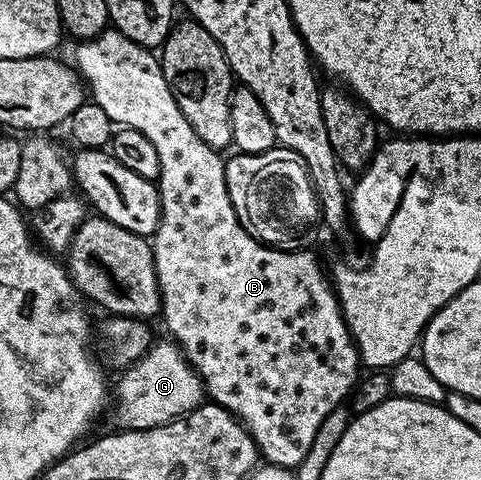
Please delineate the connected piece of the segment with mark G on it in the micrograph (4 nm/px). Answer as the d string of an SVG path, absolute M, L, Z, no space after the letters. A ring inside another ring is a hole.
M156 340L140 360L122 372L115 389L113 417L116 428L147 430L163 426L178 417L186 417L206 400L201 376L191 367L180 346L172 340L164 340Z

